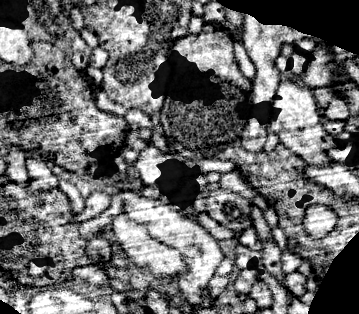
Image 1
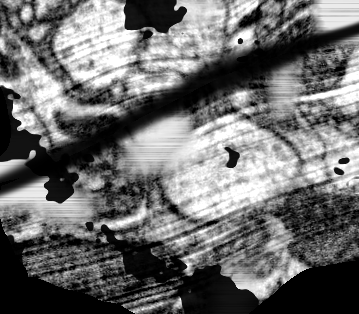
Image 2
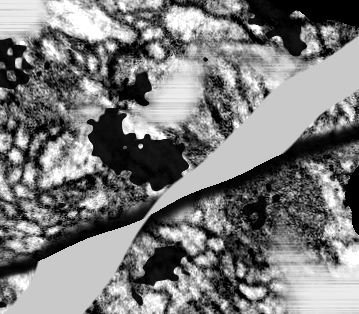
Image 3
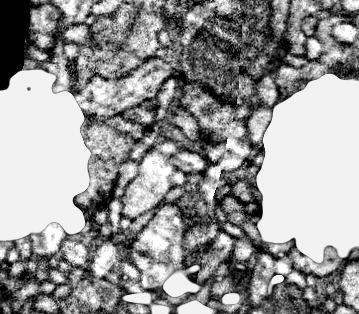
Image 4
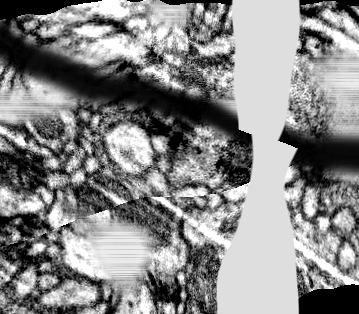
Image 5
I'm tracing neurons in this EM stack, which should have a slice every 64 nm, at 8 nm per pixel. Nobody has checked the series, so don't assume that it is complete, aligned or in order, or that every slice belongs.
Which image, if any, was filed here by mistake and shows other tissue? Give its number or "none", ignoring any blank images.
2

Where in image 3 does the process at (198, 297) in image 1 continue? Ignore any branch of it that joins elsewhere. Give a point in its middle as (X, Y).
(78, 151)

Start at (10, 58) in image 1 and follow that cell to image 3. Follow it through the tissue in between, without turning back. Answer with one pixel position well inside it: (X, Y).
(346, 263)

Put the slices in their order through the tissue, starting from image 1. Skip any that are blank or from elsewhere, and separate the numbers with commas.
1, 5, 4, 3

